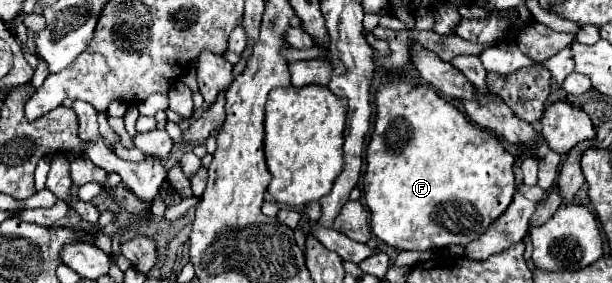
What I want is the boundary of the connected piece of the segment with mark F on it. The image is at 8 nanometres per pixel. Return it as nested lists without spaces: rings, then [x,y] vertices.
[[[386,83],[376,91],[376,121],[366,149],[362,193],[370,211],[372,233],[386,245],[402,251],[428,251],[448,245],[468,245],[510,205],[514,183],[514,157],[486,129],[476,127],[452,103],[428,85]]]

